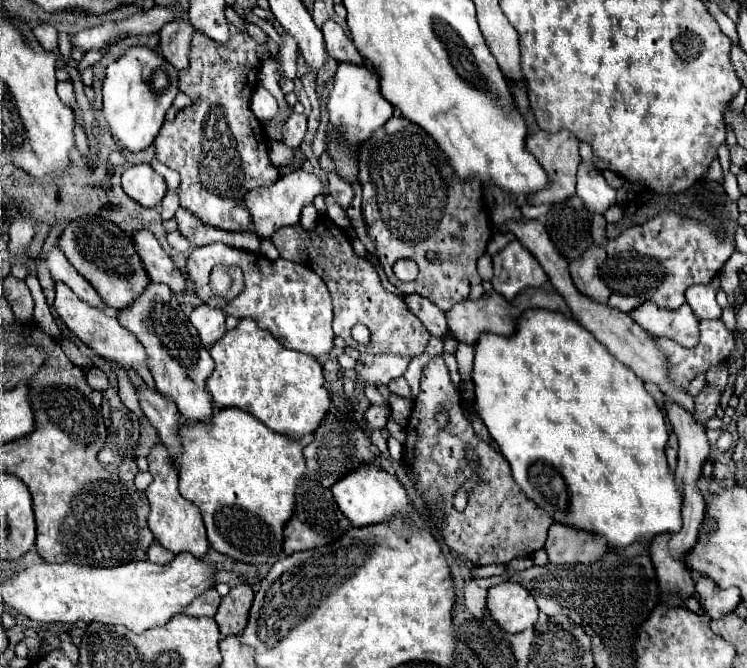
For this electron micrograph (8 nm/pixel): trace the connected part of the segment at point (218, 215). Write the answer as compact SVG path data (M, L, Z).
M236 27L232 29L232 39L226 45L212 43L206 35L196 31L192 35L190 45L190 67L180 75L180 91L192 95L196 103L176 113L174 121L166 121L160 129L160 135L154 141L156 157L170 169L180 173L180 207L194 213L204 225L222 229L222 231L246 231L256 233L252 225L252 217L248 207L244 205L244 197L248 191L258 189L262 185L274 185L280 179L278 169L268 159L268 137L264 133L262 123L250 111L250 97L258 83L258 67L262 63L260 55L264 55L268 47L256 47L254 39L246 33L240 33Z

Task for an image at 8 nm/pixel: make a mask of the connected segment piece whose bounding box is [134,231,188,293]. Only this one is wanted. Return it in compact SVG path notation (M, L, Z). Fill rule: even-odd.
M136 231L134 239L136 239L136 249L144 259L144 269L148 271L150 281L164 283L174 293L184 293L188 289L188 279L172 265L174 261L162 249L158 239L150 231Z

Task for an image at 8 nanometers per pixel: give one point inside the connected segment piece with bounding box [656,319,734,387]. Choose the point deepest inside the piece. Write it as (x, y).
(716, 341)

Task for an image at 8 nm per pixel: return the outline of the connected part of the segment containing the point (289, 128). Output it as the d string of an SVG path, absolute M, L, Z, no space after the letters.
M292 113L284 123L284 143L298 149L304 139L304 133L306 133L306 115Z

